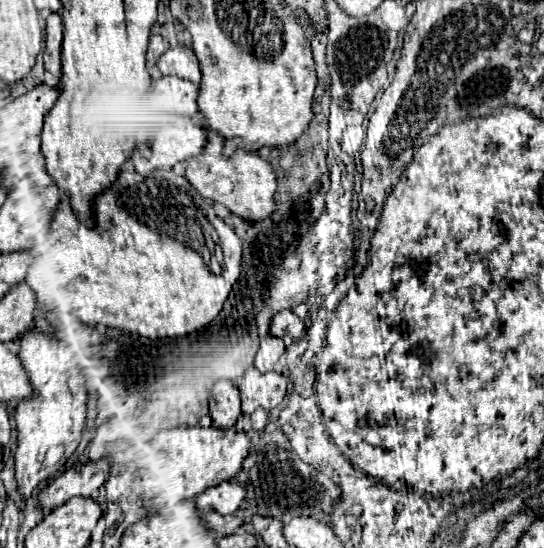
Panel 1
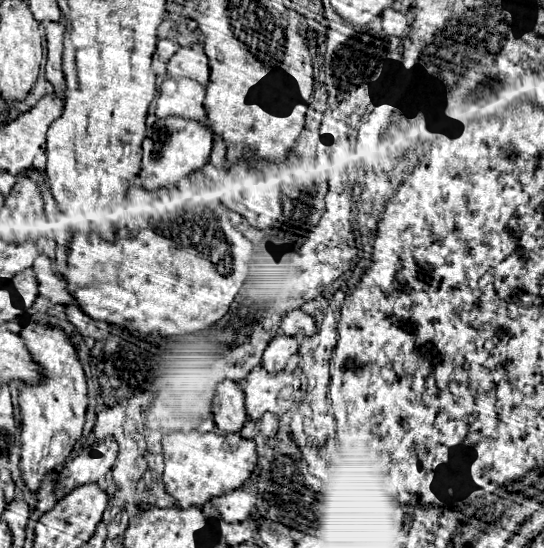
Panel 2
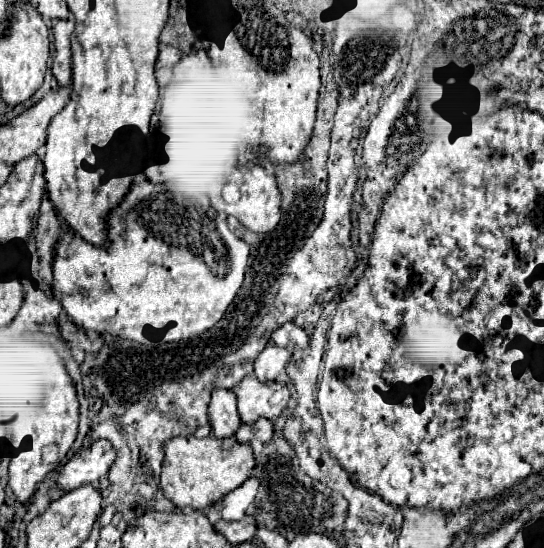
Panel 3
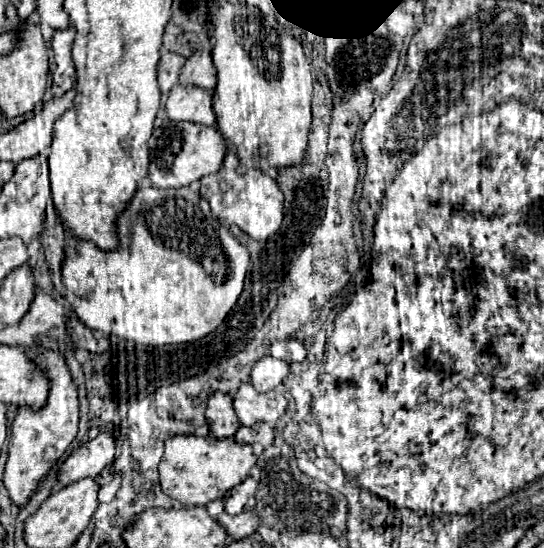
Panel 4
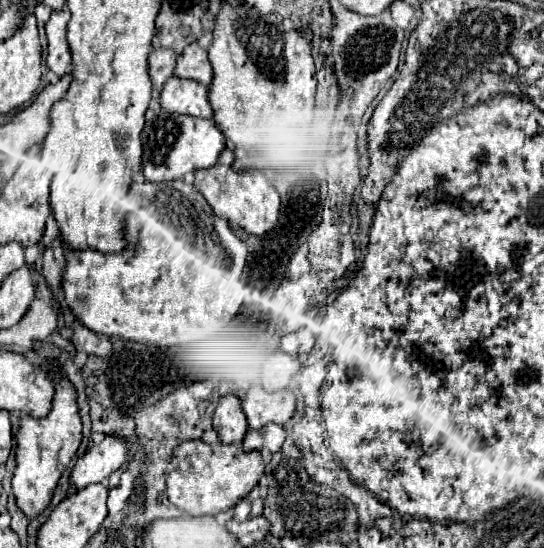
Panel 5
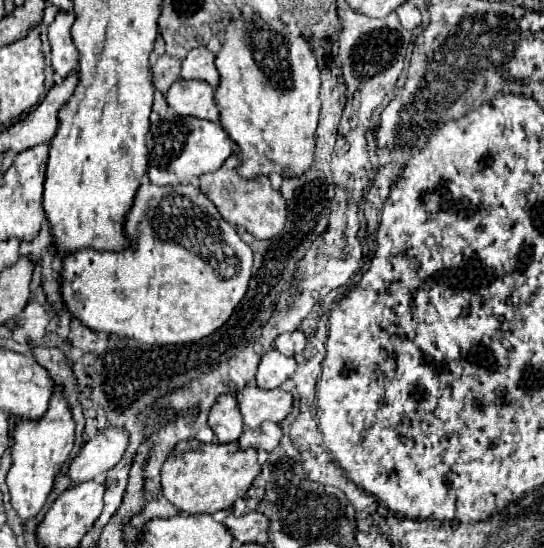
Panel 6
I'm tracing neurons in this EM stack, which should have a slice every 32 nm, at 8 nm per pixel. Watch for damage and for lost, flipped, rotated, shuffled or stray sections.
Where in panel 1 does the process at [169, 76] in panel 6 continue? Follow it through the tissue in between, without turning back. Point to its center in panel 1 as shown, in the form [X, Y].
[158, 44]

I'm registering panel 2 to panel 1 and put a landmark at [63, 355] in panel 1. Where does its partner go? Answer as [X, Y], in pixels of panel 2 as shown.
[59, 336]

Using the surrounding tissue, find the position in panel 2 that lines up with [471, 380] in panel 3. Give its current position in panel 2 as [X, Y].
[477, 376]

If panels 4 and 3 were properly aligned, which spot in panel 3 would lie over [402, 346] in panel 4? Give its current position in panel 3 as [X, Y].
[398, 338]

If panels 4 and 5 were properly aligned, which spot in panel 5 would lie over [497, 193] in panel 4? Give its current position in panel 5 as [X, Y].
[498, 186]

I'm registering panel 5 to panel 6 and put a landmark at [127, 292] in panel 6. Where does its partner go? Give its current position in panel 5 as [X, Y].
[132, 295]

